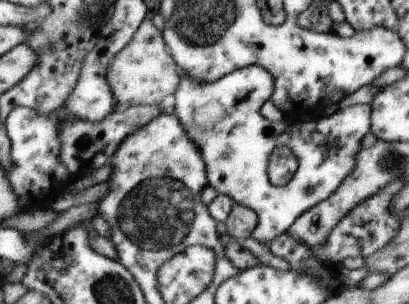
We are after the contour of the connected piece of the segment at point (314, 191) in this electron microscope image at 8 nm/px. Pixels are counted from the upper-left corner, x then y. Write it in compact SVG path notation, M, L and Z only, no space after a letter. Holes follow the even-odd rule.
M260 65L247 66L235 70L215 83L199 83L181 71L181 83L175 93L174 113L185 126L189 137L200 147L204 154L211 187L220 194L232 197L237 204L251 207L260 217L259 227L253 232L253 237L259 243L270 245L272 241L287 234L292 225L306 211L329 199L339 189L356 166L357 151L361 148L361 138L371 131L372 107L368 103L354 104L337 110L331 117L324 116L314 122L285 125L267 120L261 115L261 107L271 100L276 90L276 79L270 71ZM277 146L291 149L298 160L298 168L289 182L276 187L269 181L269 157Z

